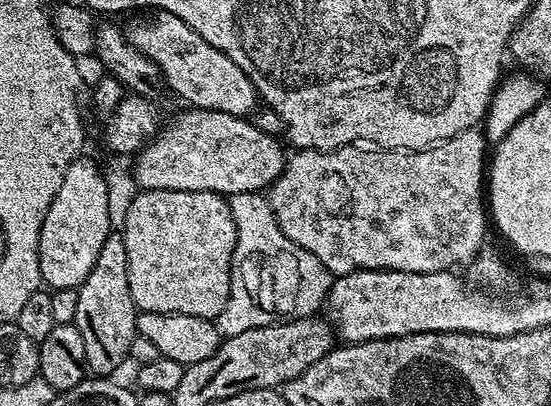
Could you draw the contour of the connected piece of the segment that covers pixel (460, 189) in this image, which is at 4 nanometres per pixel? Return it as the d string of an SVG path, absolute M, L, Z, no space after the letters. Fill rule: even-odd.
M470 128L453 138L432 144L430 148L421 148L417 152L406 150L371 150L366 152L363 146L337 148L334 152L318 152L316 148L301 148L292 151L286 157L279 177L273 181L269 189L271 209L285 234L299 248L312 252L323 265L335 276L344 276L346 272L360 272L362 268L369 270L389 270L390 272L449 272L458 269L458 264L467 266L484 247L483 235L489 228L489 212L485 207L485 169L489 164L489 143L479 128Z

